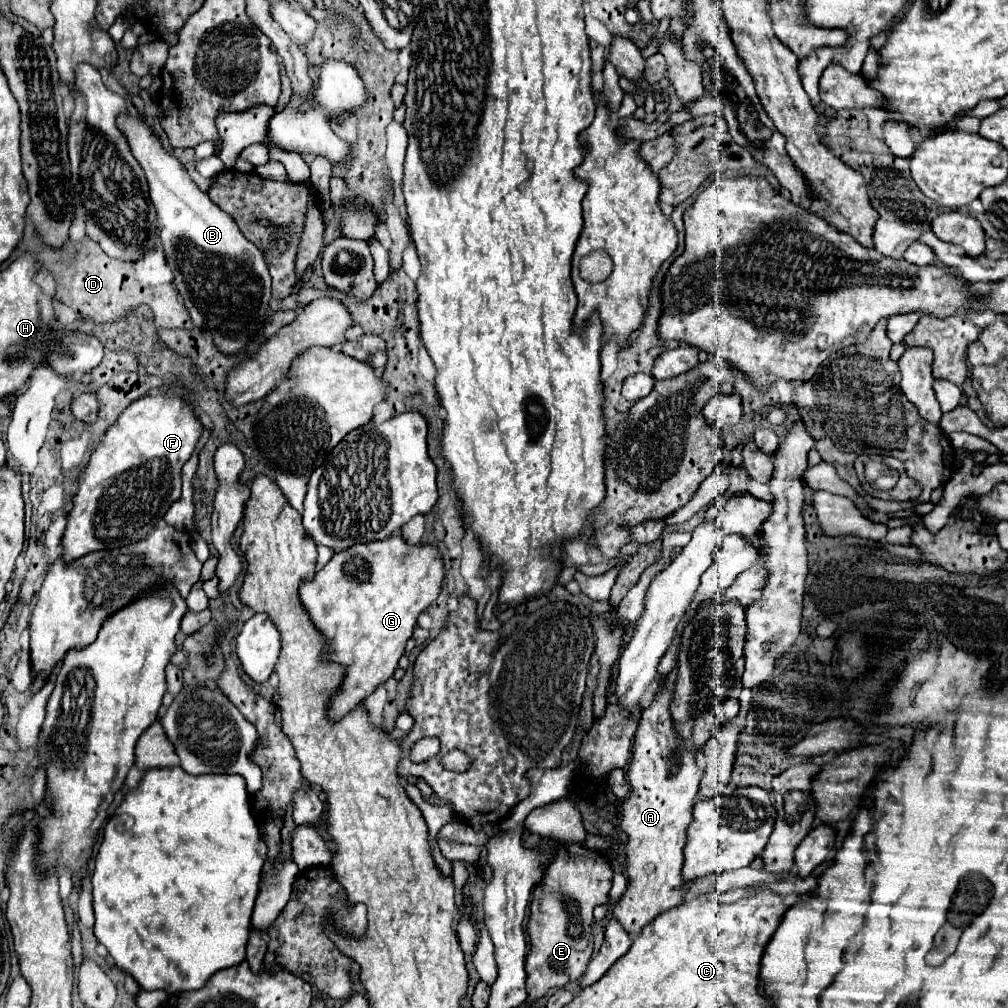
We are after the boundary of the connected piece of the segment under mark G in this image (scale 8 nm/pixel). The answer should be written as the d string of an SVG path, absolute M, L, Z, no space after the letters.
M402 534L358 544L336 552L312 580L300 586L300 598L316 628L330 640L328 658L348 668L346 678L330 702L330 720L344 718L366 700L378 684L392 678L416 618L440 594L444 560L432 544L408 544Z

